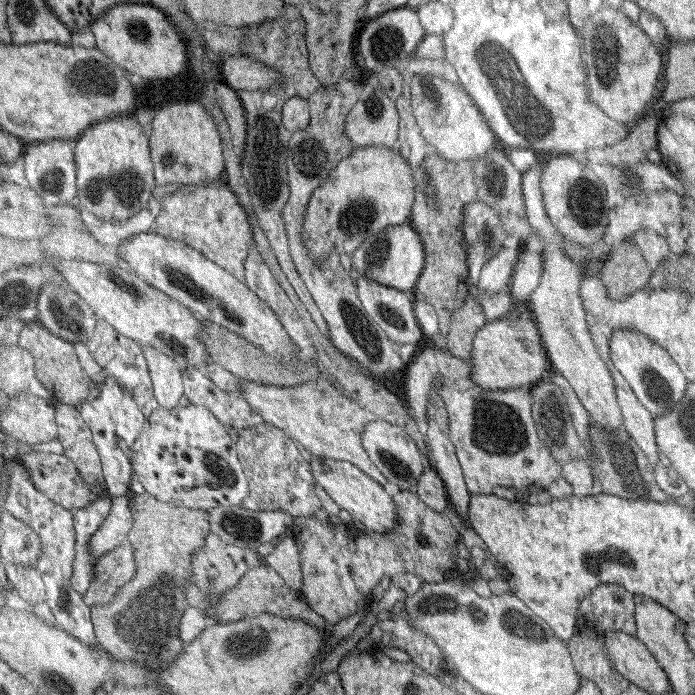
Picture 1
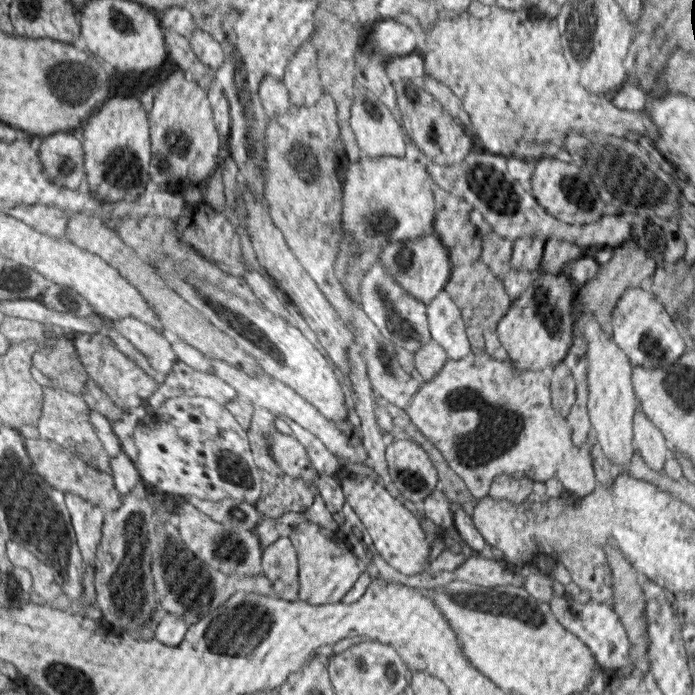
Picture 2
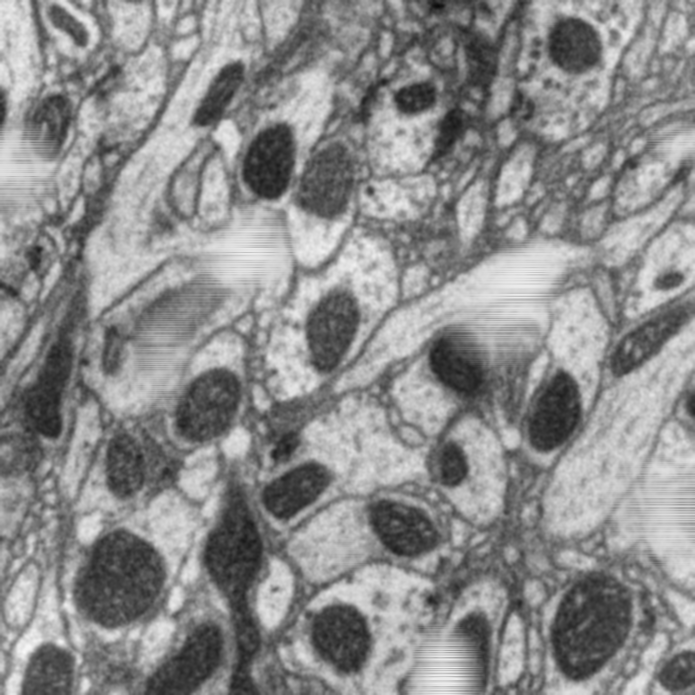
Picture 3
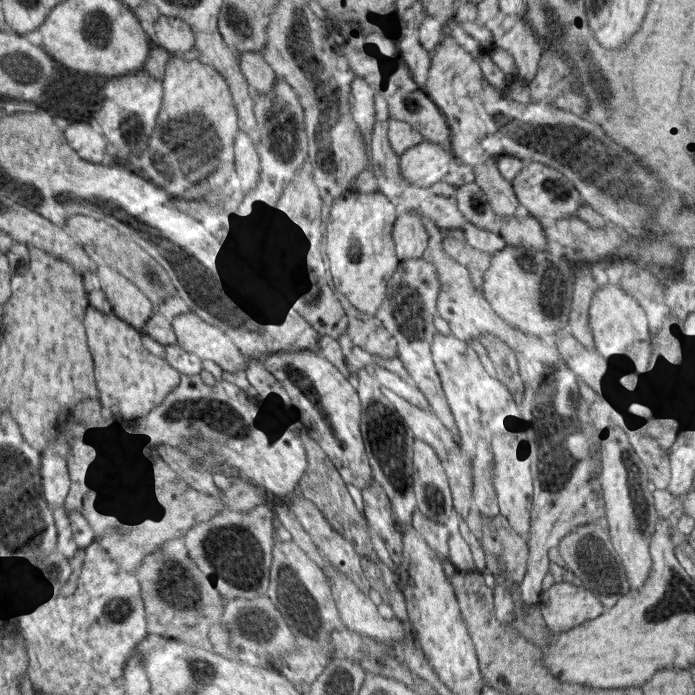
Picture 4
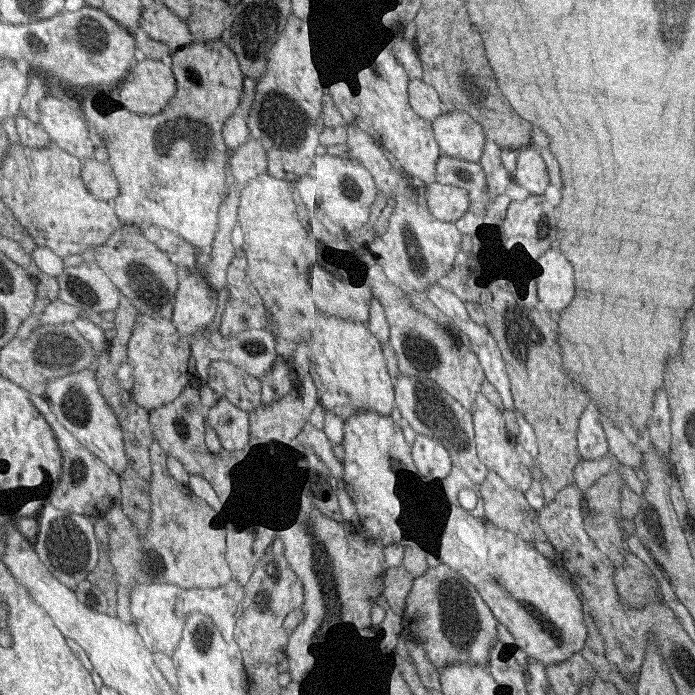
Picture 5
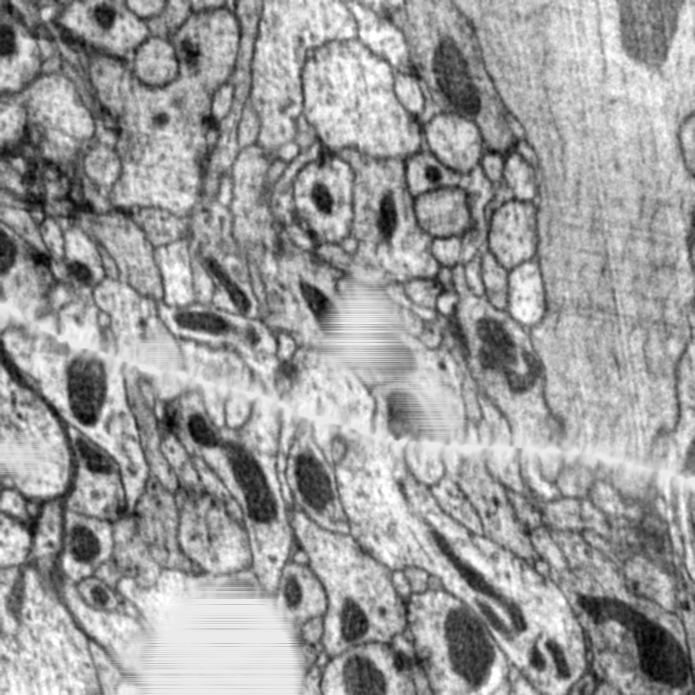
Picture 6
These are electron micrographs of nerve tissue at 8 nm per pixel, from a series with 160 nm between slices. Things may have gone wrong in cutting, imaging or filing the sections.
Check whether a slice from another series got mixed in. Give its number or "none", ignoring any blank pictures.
3

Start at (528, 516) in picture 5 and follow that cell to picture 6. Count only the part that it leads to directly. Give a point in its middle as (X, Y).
(499, 523)

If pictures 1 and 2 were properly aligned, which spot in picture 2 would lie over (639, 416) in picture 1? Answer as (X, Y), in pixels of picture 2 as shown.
(642, 391)

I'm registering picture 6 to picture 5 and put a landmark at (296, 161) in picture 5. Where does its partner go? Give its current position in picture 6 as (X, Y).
(285, 147)

